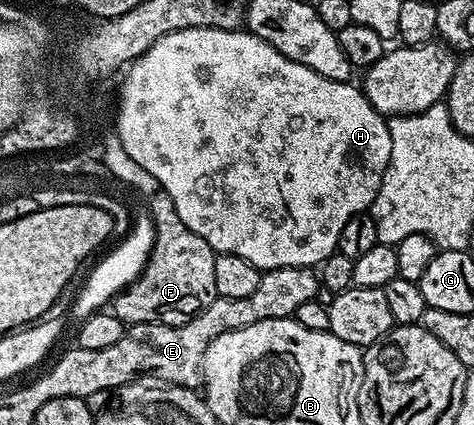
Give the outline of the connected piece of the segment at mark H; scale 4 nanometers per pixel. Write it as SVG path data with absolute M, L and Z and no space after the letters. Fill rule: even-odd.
M185 28L177 32L169 32L165 36L161 36L161 40L157 40L151 45L140 58L130 63L130 65L126 67L122 77L123 76L123 87L117 90L117 96L123 103L123 106L117 112L116 118L119 119L116 120L116 127L114 126L114 129L119 135L121 144L125 144L125 152L129 152L129 156L133 156L133 160L137 160L137 164L141 164L141 168L145 168L145 172L149 172L149 176L153 176L156 187L158 187L162 193L167 194L169 200L173 200L173 208L177 208L177 216L181 216L181 220L185 220L185 228L197 232L197 236L201 236L201 240L205 240L205 244L209 244L216 254L241 256L241 260L249 260L249 264L253 264L261 272L264 270L276 270L282 266L318 267L329 255L336 253L339 245L339 237L345 228L345 224L349 224L349 220L353 215L364 213L364 211L370 207L372 200L374 200L377 196L377 192L381 188L381 180L385 176L385 168L389 164L389 152L391 151L387 118L379 114L377 108L373 108L373 104L369 104L369 100L363 95L362 89L360 89L358 85L352 84L351 82L334 82L333 80L329 80L325 76L313 72L308 66L302 66L293 60L289 60L285 56L281 56L281 52L277 52L277 48L273 48L269 44L265 44L265 40L261 40L257 36L247 33L246 29L222 30L221 28Z

